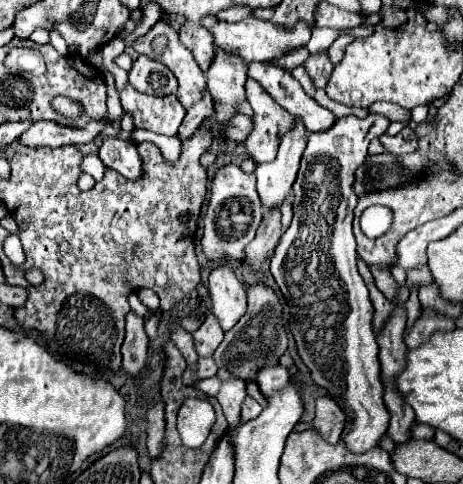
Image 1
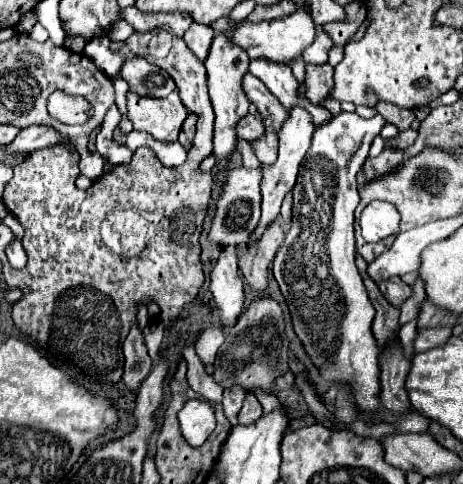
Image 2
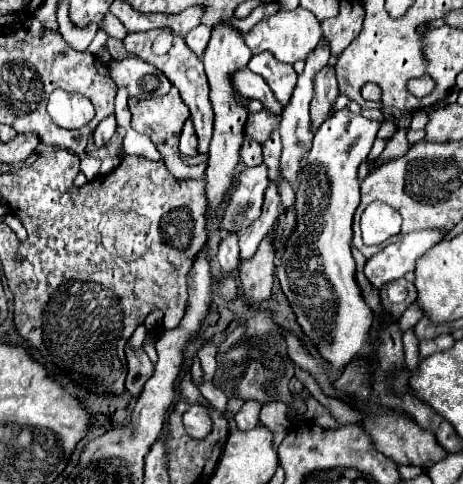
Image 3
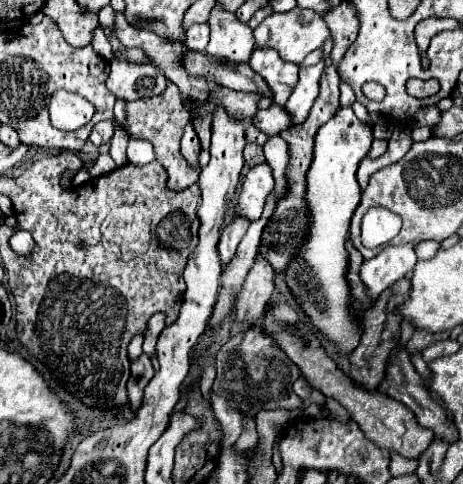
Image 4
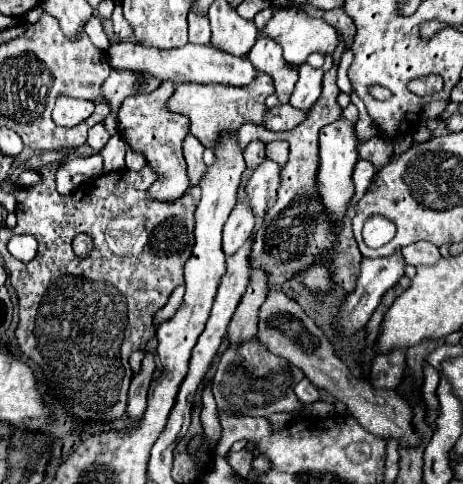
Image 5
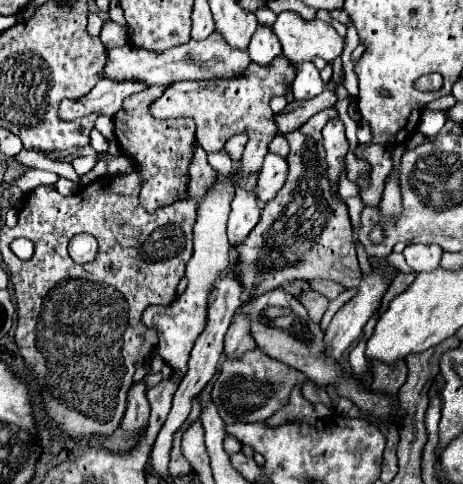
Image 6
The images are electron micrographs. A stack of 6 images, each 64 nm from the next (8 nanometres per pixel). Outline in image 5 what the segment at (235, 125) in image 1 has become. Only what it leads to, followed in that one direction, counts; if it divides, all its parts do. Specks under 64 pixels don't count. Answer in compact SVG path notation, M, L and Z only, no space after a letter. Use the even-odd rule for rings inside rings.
M280 104L280 106L268 110L268 116L264 120L264 128L272 130L272 132L292 130L300 122L304 122L306 116L308 116L308 112L304 112L304 110L298 110L298 108L290 106L290 104Z

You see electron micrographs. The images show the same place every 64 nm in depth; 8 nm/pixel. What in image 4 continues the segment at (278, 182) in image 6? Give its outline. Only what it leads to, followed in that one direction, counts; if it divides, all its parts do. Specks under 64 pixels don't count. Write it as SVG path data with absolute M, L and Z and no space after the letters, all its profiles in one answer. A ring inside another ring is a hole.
M262 162L254 166L242 184L242 192L238 198L236 212L246 216L248 220L260 220L266 200L274 194L274 176L270 164Z

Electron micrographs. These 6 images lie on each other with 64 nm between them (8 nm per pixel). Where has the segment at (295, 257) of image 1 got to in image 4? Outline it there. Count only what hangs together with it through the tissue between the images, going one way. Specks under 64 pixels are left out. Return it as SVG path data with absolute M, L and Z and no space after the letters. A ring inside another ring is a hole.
M350 106L340 108L336 116L326 122L314 140L314 160L308 172L308 208L312 212L312 228L308 244L302 246L296 262L290 264L286 284L298 298L300 306L310 316L310 324L316 326L322 336L330 338L338 350L350 352L360 342L360 328L352 320L350 312L350 288L344 282L348 268L348 254L344 242L348 236L348 224L356 204L360 202L360 186L356 182L356 170L366 156L372 142L372 134L356 118Z

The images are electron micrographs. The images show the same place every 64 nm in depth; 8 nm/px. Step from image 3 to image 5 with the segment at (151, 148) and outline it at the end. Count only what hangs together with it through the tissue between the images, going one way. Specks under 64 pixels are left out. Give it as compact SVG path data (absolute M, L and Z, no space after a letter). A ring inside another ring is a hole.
M136 150L126 152L126 166L130 170L140 170L144 164L146 164L146 158L144 158L142 152L136 152Z

